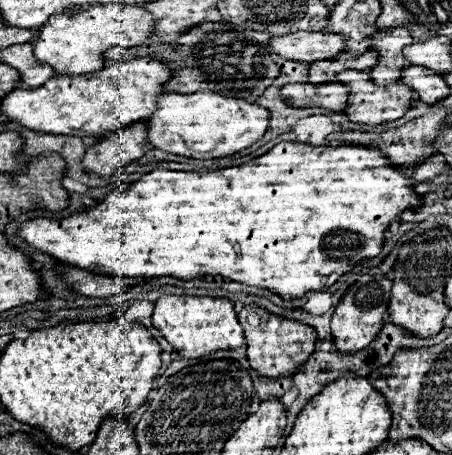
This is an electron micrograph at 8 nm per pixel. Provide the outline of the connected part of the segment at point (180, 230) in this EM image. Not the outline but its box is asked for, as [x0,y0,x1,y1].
[20,142,422,300]

